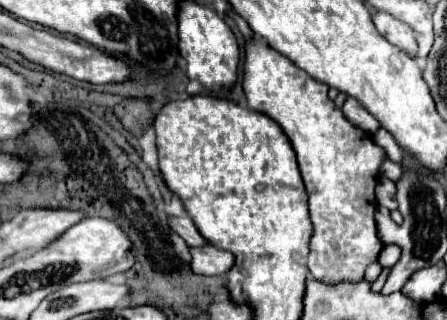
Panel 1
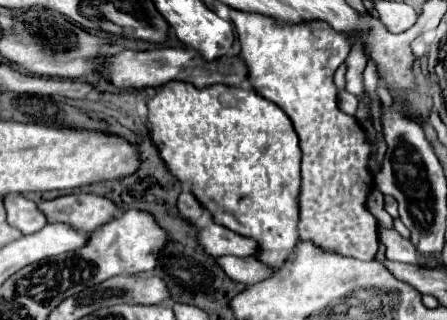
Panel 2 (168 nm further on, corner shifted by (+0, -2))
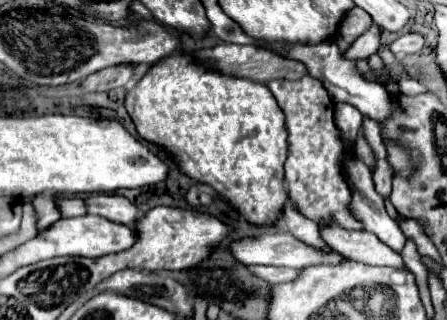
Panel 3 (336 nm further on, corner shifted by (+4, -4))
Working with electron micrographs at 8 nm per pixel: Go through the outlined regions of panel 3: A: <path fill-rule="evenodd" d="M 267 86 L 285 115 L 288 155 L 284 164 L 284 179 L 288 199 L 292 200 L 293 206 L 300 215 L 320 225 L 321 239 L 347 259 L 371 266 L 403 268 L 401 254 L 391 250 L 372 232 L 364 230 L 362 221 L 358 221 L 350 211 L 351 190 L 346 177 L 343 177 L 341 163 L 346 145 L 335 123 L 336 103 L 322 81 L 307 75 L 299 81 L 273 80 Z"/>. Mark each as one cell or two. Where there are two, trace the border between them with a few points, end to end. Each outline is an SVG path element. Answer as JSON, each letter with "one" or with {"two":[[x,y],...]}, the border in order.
{"A":{"two":[[320,226],[323,223],[335,222],[339,226],[350,230],[363,230]]}}

